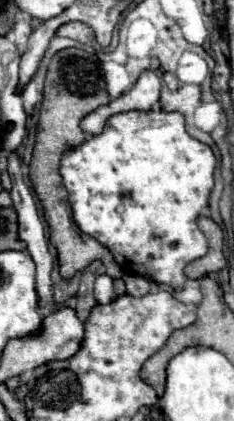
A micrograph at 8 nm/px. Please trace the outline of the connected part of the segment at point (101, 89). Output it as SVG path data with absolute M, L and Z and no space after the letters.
M68 48L54 54L54 58L48 64L46 74L46 86L44 86L44 102L40 110L38 120L38 132L36 132L36 144L34 154L30 160L30 182L38 196L38 200L44 206L44 218L50 228L50 242L58 250L58 264L60 264L60 276L70 280L76 272L84 270L90 262L102 260L106 266L106 274L116 278L122 278L124 272L116 264L114 256L106 246L102 246L92 236L82 236L80 228L72 220L72 210L68 204L68 194L62 184L60 176L60 158L66 150L76 148L86 140L84 132L80 130L80 120L96 110L98 106L104 106L110 102L110 96L104 86L104 76L98 64L98 58L94 54L88 54L84 50Z

